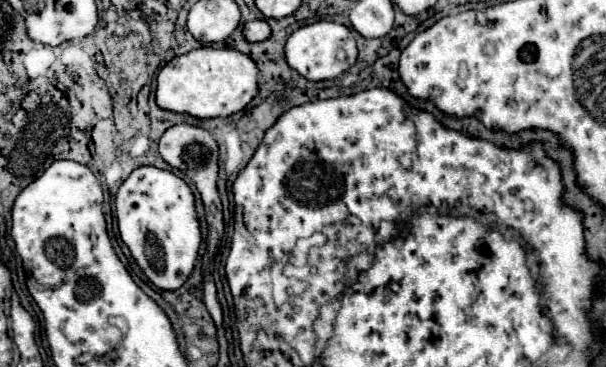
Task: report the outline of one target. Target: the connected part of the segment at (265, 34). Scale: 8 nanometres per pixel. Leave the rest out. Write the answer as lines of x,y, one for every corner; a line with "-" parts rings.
251,20
251,22
245,22
243,26
243,36
249,42
263,42
269,38
269,34
271,34
271,28
265,20

